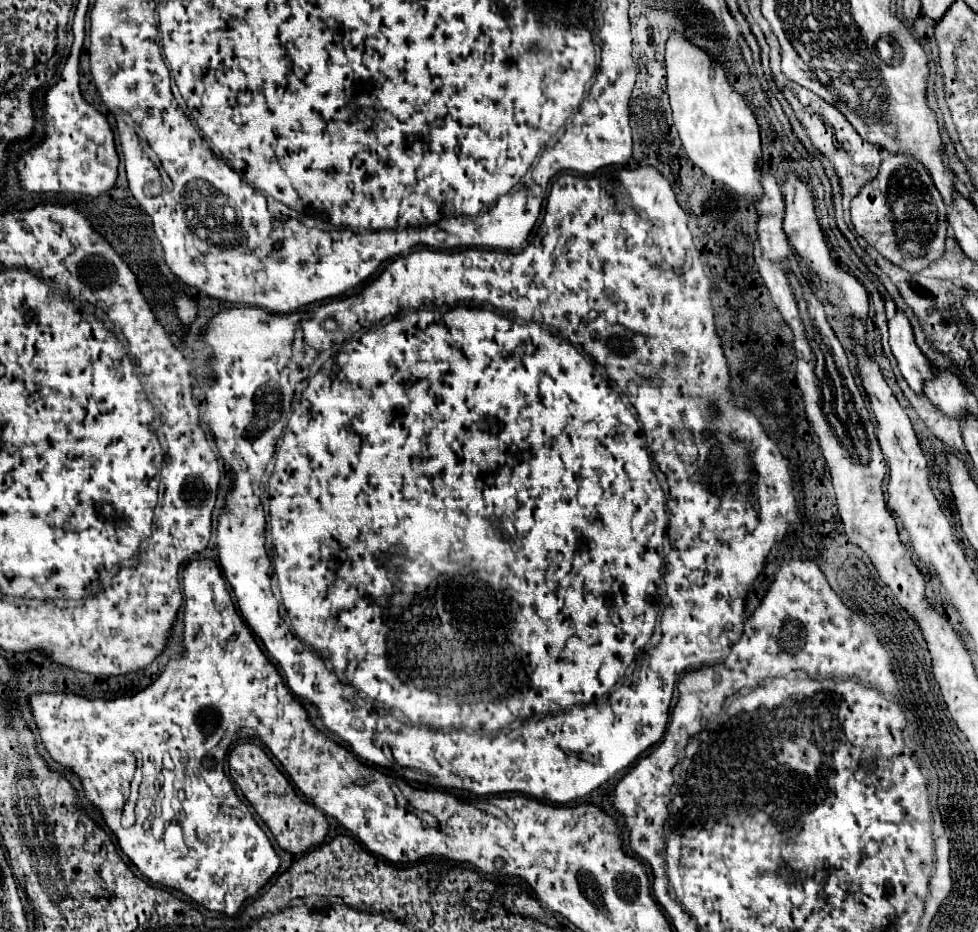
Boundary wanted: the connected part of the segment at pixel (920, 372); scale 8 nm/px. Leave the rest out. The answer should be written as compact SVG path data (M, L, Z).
M897 310L897 314L889 320L889 344L897 360L899 372L903 374L911 390L923 396L923 386L927 380L931 380L933 370L931 364L921 354L921 350L917 348L911 324L901 310Z

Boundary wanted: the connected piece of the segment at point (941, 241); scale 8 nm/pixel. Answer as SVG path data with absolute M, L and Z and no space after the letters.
M883 152L879 174L851 200L851 222L885 260L905 272L921 272L935 256L943 254L947 238L947 208L929 170L909 154Z

